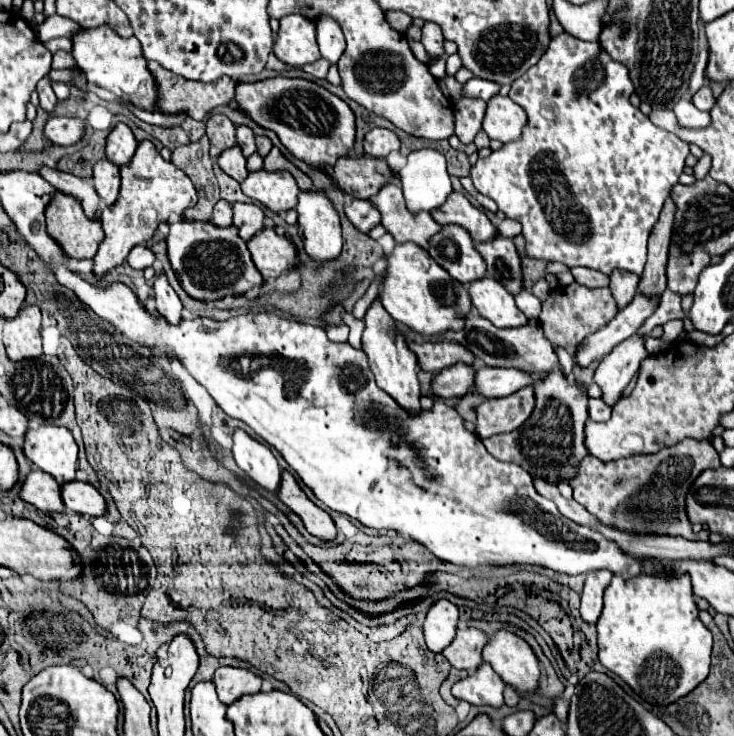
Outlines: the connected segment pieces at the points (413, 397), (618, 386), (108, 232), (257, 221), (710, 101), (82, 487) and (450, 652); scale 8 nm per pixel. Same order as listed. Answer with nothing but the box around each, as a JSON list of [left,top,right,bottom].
[[363,298,421,414],[595,334,647,408],[93,140,197,278],[233,202,263,240],[693,84,715,112],[61,480,105,516],[443,628,489,672]]

